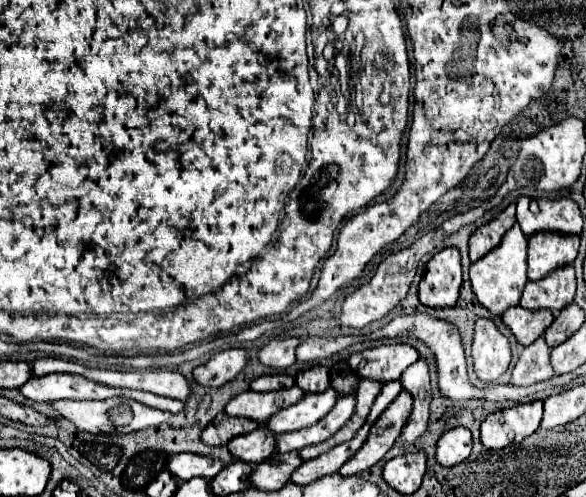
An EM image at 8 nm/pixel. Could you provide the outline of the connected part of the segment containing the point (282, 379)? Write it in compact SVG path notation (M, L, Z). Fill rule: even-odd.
M263 375L251 381L253 391L279 391L279 389L289 389L295 385L295 379L291 375Z

